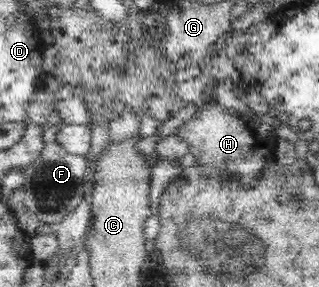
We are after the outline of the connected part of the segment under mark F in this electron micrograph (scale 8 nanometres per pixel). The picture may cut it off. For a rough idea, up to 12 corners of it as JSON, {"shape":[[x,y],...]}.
{"shape":[[56,141],[21,169],[24,204],[54,227],[80,206],[86,156]]}

